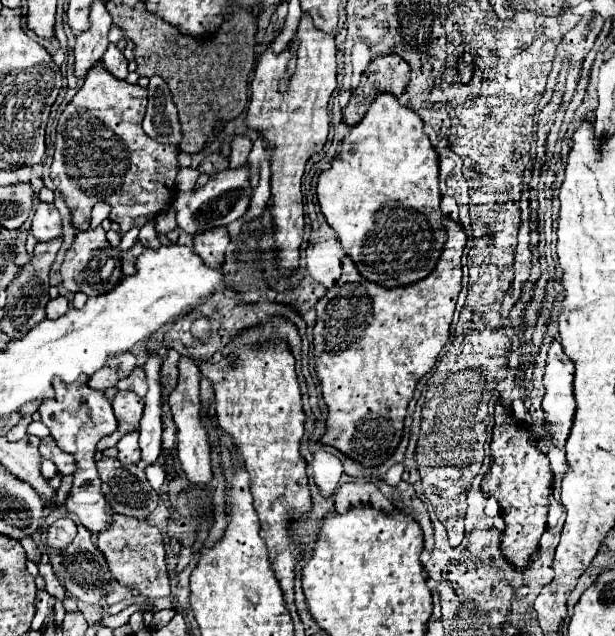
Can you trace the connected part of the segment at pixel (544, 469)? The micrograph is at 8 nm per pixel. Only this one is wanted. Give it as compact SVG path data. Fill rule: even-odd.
M501 404L495 406L491 458L493 460L489 464L489 472L483 476L481 488L501 506L501 516L505 520L505 530L501 534L503 556L513 566L517 566L517 570L523 570L529 566L531 554L537 550L539 538L547 528L547 510L553 482L549 458L539 452L535 442L529 440L527 428L519 426Z

